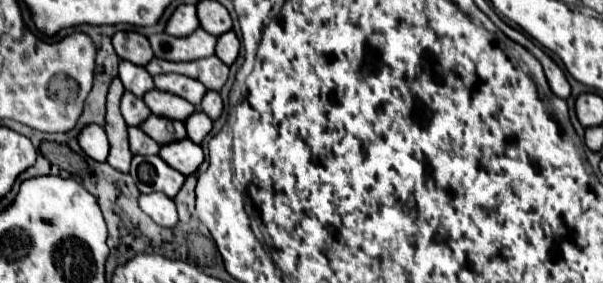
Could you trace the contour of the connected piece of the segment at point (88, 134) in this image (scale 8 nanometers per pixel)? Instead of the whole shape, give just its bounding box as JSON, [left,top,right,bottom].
[78,125,108,161]

